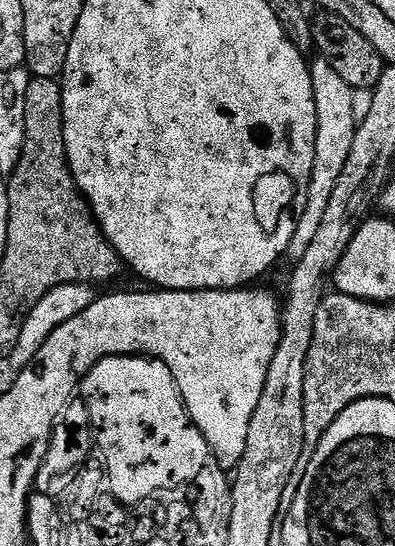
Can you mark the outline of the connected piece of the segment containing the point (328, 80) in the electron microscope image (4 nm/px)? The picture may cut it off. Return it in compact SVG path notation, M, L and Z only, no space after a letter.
M313 60L310 65L312 71L312 86L314 87L314 103L316 104L316 142L314 143L314 167L310 175L310 187L306 195L304 208L296 218L294 239L290 239L287 256L293 262L302 259L318 232L322 214L330 203L330 195L334 186L338 184L338 175L342 175L342 166L346 163L346 155L350 155L350 143L354 143L354 135L358 124L358 109L354 90L348 86L346 79L335 74L334 69L324 61Z

